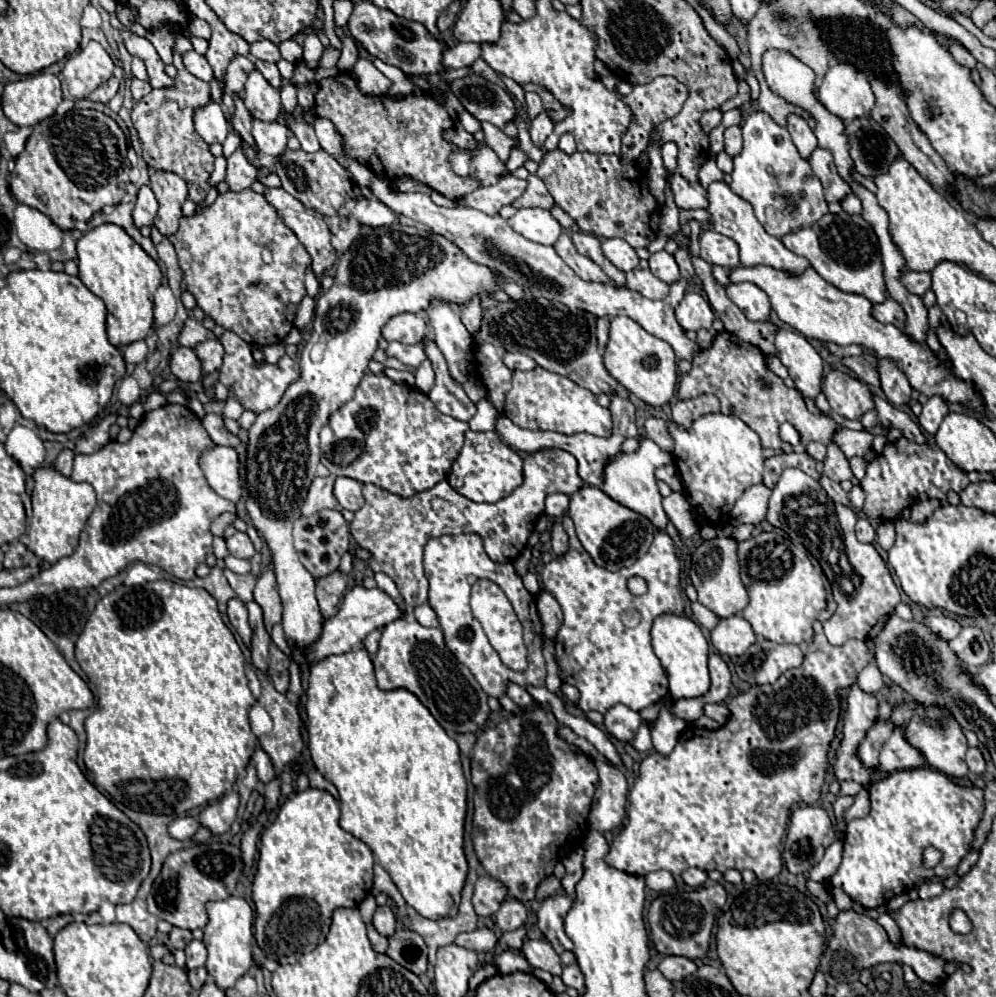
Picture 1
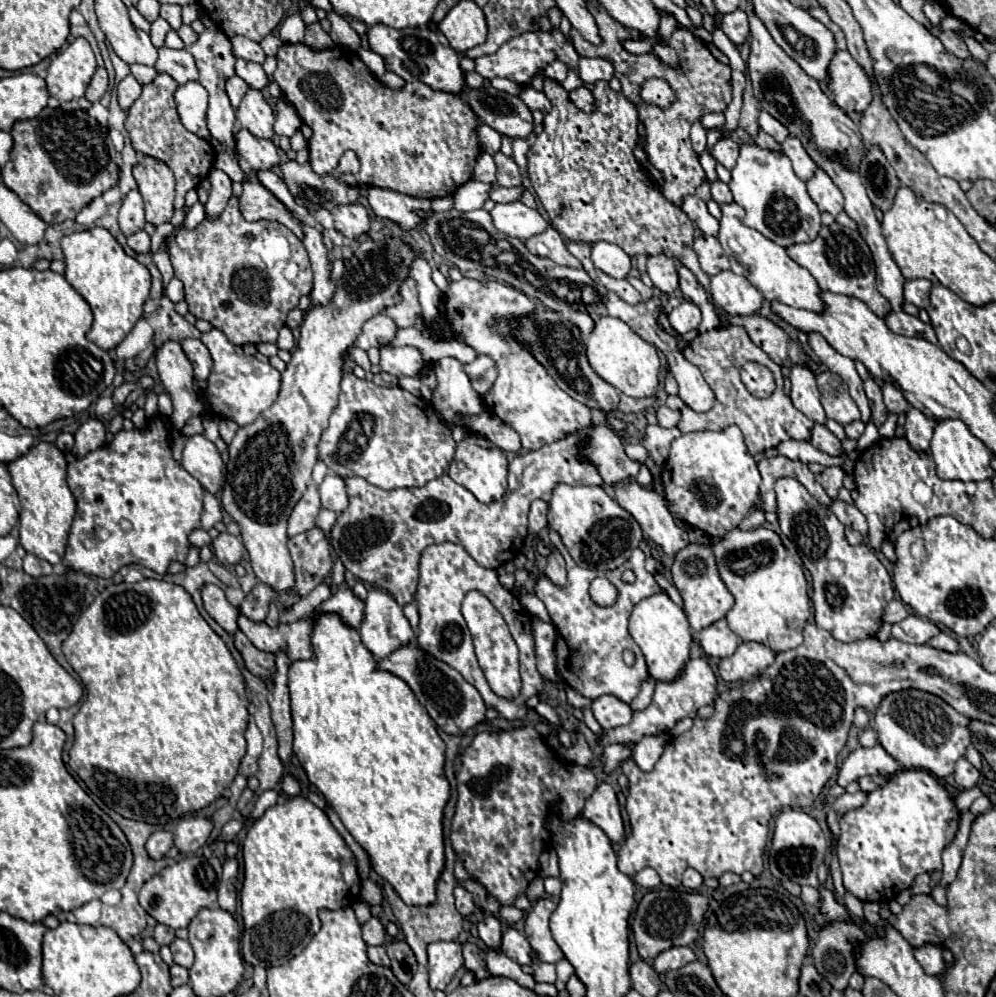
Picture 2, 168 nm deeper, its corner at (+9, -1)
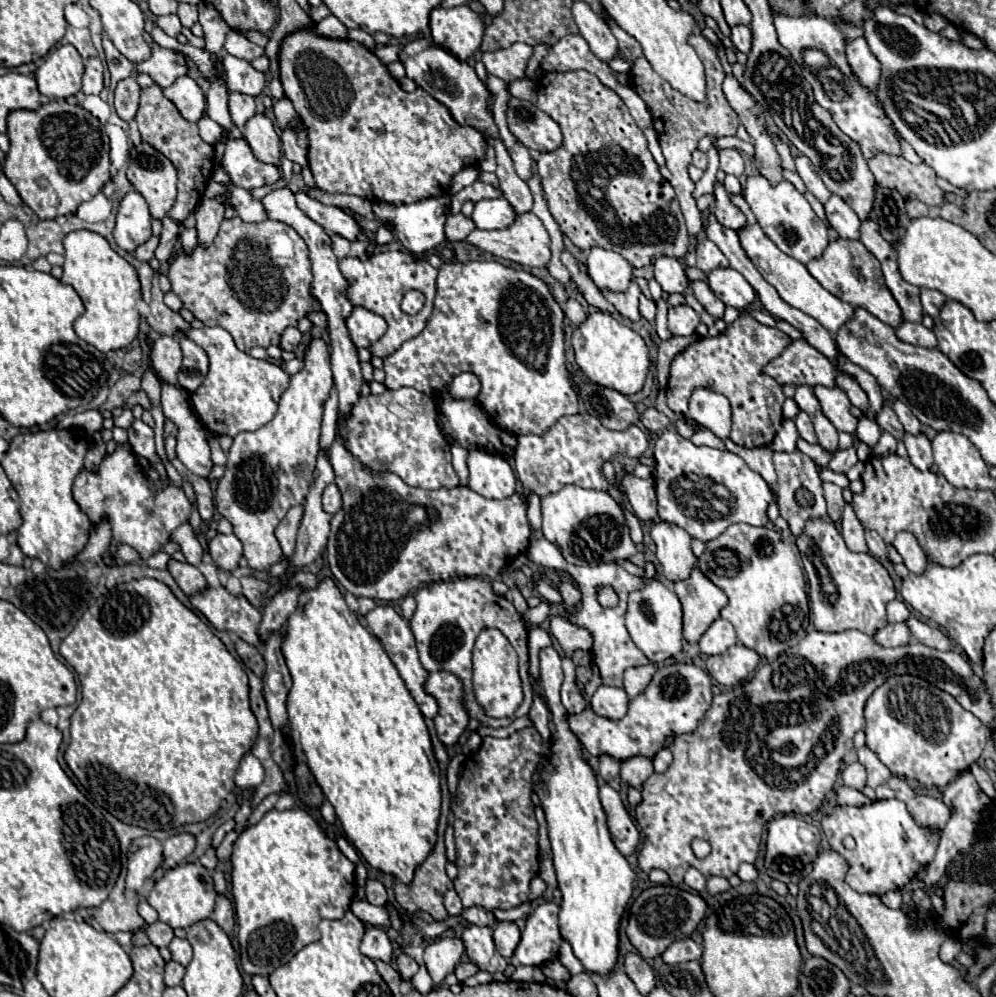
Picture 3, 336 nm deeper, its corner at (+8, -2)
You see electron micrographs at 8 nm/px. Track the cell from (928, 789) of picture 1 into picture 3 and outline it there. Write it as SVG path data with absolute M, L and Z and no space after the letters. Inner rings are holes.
M876 800L864 806L840 806L834 808L822 820L822 830L830 848L834 848L848 862L846 882L860 894L882 896L890 890L906 886L920 868L934 860L940 832L930 832L914 822L908 808L900 800ZM844 836L856 840L854 850L840 848Z

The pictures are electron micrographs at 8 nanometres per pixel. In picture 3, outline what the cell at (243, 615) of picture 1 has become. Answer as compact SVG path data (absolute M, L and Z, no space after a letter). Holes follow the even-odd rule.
M174 558L168 562L168 570L174 576L174 580L178 582L178 586L182 588L184 594L188 596L196 596L202 594L204 588L208 588L208 582L204 580L202 572L186 562L176 562Z

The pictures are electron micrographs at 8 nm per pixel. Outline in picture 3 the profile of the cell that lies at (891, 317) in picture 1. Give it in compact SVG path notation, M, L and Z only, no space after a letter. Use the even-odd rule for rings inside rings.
M904 320L898 328L896 328L896 336L904 342L916 344L916 346L924 346L924 348L936 348L936 336L932 330L928 330L926 326L922 326L920 322L908 322Z

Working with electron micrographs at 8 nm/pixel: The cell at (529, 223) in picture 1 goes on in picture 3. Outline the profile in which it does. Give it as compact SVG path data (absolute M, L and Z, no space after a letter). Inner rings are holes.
M506 198L480 200L474 204L474 212L472 212L472 220L480 230L510 228L510 224L514 224L516 218L518 216Z

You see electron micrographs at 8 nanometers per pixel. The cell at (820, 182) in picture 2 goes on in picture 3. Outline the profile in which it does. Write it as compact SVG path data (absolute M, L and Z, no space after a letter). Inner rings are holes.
M838 194L830 196L830 200L824 204L824 210L826 210L826 220L838 232L838 236L850 238L850 240L858 238L860 218L854 214L854 210Z

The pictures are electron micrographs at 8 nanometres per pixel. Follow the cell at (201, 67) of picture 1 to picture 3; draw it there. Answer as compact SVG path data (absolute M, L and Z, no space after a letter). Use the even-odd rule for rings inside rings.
M144 34L146 40L152 44L152 58L142 62L142 64L136 64L136 72L144 72L148 74L156 84L160 84L162 88L174 84L176 78L180 76L186 76L190 70L188 70L188 64L186 64L186 56L174 52L174 50L166 50L166 48L160 48L158 44L152 42L150 34Z

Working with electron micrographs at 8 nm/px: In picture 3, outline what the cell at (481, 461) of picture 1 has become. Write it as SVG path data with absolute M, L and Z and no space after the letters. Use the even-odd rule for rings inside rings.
M474 448L468 452L468 488L484 498L506 498L514 494L516 476L502 454Z

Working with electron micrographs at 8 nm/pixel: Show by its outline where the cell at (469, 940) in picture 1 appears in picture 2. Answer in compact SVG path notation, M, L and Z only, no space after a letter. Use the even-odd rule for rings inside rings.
M471 943L463 945L463 957L465 957L463 967L465 967L467 971L471 971L477 981L481 981L481 979L485 979L487 975L491 975L491 973L487 973L485 959L481 957L481 953L479 953L479 949L477 949L475 945L471 945Z

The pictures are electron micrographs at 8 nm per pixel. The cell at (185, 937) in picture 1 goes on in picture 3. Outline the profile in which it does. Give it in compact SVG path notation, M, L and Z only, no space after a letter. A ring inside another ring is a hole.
M154 922L154 924L146 926L146 934L148 934L150 942L152 942L154 946L158 946L158 948L168 946L168 944L172 942L172 938L174 938L172 928L170 928L168 924L164 924L164 922Z

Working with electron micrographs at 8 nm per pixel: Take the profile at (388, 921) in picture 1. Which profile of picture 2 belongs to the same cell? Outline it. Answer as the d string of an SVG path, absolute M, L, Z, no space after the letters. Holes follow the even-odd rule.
M377 917L369 919L363 925L363 941L367 945L383 945L385 943L385 935L387 935L385 927L383 927L383 923Z

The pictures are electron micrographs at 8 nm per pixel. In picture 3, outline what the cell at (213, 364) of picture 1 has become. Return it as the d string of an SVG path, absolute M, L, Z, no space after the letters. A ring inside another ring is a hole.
M182 338L180 346L182 346L184 362L182 362L182 370L178 374L178 382L188 392L194 392L204 382L204 378L208 374L208 356L190 338Z

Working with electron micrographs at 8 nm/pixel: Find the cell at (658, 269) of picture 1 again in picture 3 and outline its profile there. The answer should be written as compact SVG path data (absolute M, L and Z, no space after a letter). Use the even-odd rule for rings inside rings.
M662 256L654 262L654 278L662 286L664 292L686 292L688 290L688 278L684 272L684 266L676 258Z

